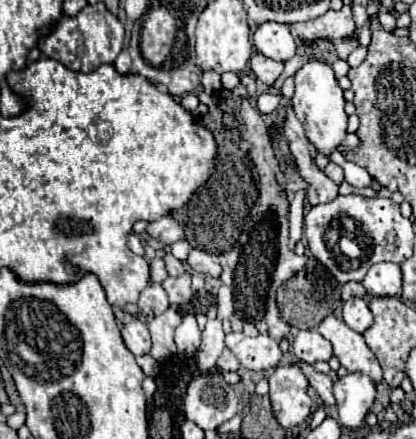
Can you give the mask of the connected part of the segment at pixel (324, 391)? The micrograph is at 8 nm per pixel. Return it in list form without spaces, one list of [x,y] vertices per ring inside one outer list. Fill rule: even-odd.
[[[297,360],[297,366],[303,370],[305,378],[309,380],[309,386],[313,386],[317,390],[317,394],[321,396],[323,404],[325,406],[333,406],[335,400],[333,400],[333,392],[331,392],[331,384],[335,380],[335,374],[319,374],[313,364],[307,364],[303,360]]]

